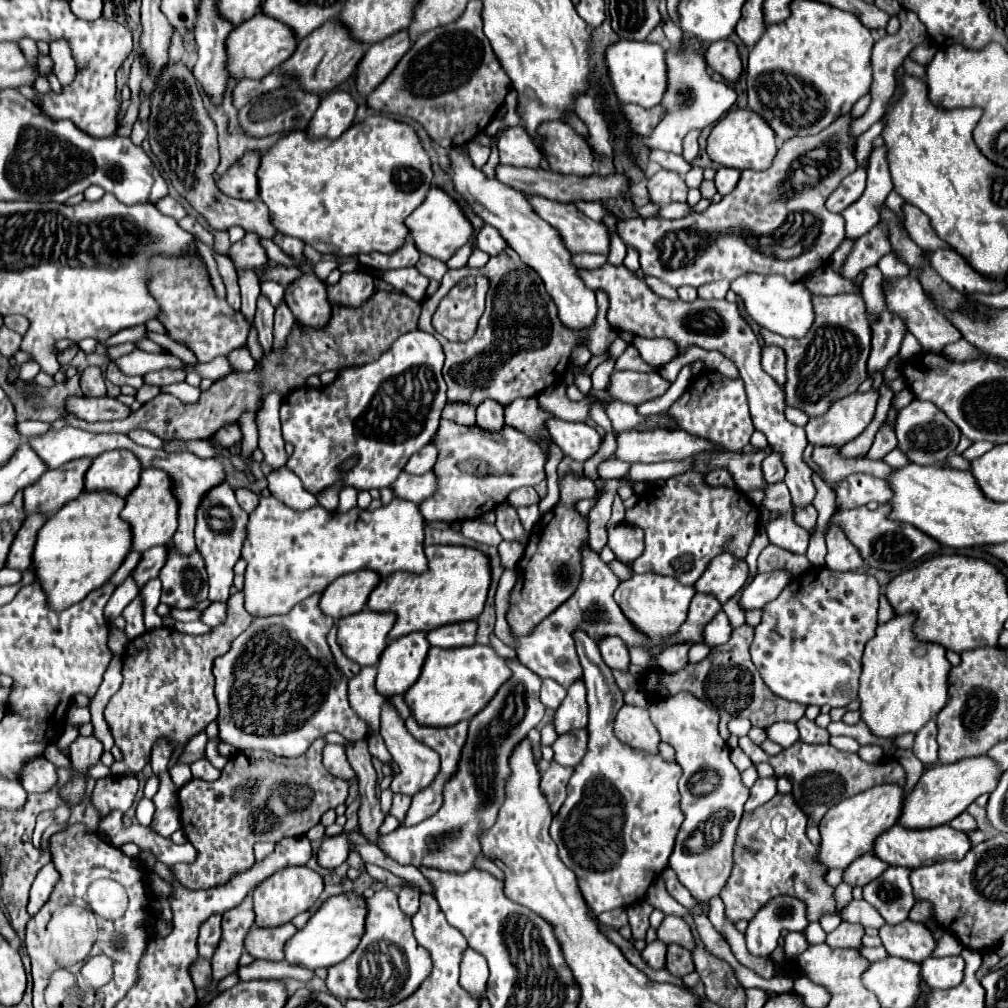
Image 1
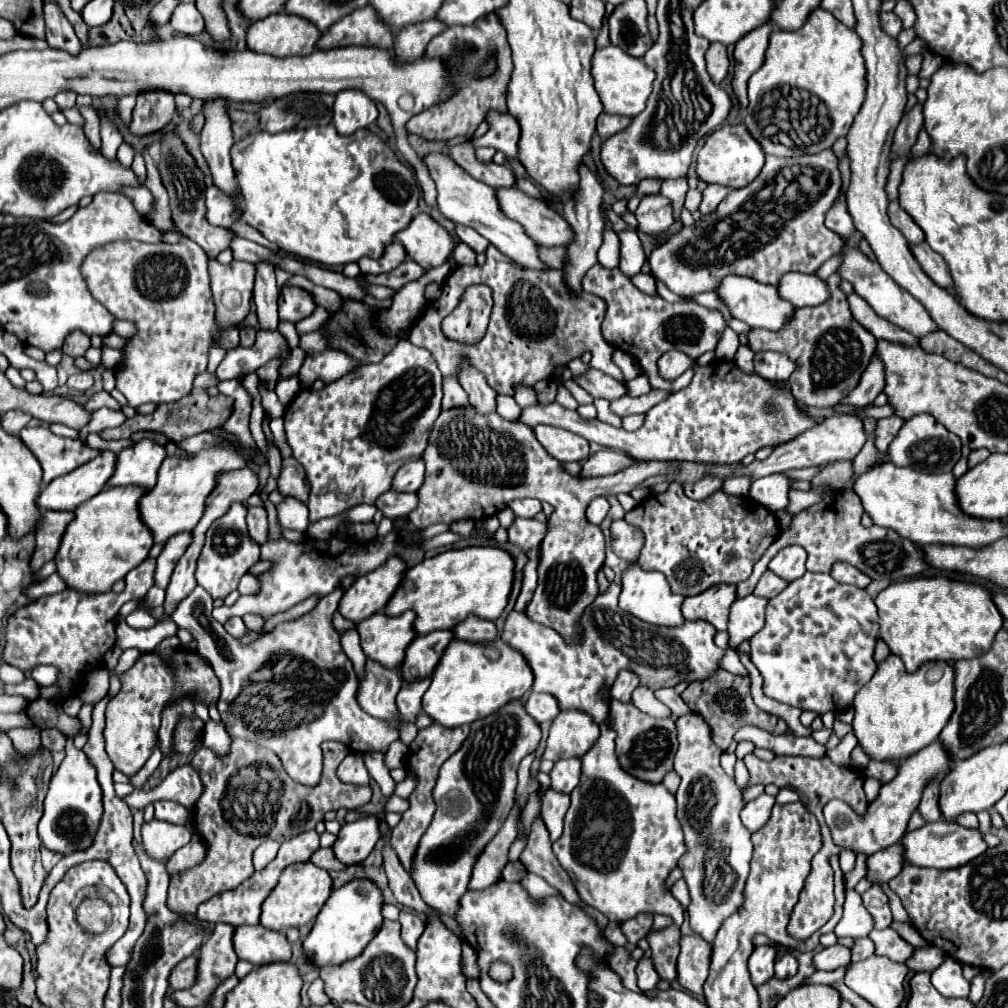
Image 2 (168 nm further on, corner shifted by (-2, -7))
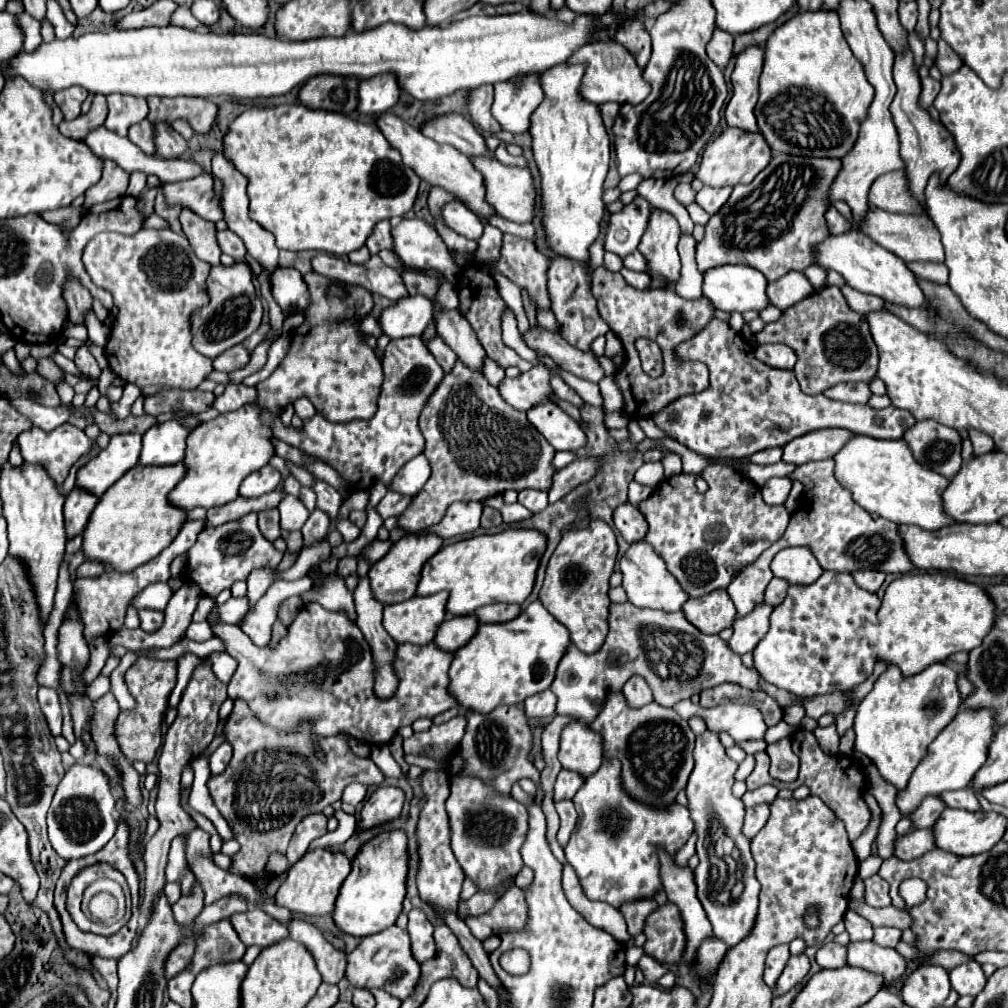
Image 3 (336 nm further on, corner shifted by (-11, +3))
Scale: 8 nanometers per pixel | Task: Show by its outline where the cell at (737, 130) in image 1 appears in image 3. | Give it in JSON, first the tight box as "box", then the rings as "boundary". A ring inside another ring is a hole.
{"box":[697,127,771,187],"boundary":[[[727,127],[721,131],[717,139],[713,139],[701,155],[701,165],[697,171],[697,177],[711,187],[725,187],[725,185],[739,185],[739,183],[751,183],[759,171],[763,171],[771,161],[771,149],[767,147],[767,141],[761,133],[747,135],[747,131],[739,131],[737,127]]]}

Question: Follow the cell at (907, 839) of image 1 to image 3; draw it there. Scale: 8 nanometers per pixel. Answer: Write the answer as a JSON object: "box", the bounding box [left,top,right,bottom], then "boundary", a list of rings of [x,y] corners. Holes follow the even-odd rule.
{"box":[933,809,1007,857],"boundary":[[[945,809],[943,815],[937,819],[937,823],[933,825],[933,839],[939,849],[947,853],[955,853],[959,857],[967,857],[991,849],[1003,837],[1005,827],[1007,827],[1007,819],[997,813],[985,813],[985,811],[969,813],[963,809]]]}

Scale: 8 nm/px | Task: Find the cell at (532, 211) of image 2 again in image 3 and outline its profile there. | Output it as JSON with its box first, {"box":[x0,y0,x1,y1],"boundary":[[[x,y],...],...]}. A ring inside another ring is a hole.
{"box":[471,157,535,223],"boundary":[[[479,157],[479,159],[471,159],[473,165],[481,171],[485,185],[487,185],[487,201],[495,207],[495,211],[499,215],[503,215],[505,219],[511,219],[515,223],[533,223],[535,219],[535,187],[533,187],[533,177],[529,173],[529,169],[521,169],[521,167],[507,167],[503,163],[499,163],[497,159],[487,159],[487,157]]]}

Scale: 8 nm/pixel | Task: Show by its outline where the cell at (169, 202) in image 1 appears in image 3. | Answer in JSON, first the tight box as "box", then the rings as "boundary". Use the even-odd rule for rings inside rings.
{"box":[83,159,129,209],"boundary":[[[107,159],[103,165],[103,177],[99,179],[99,183],[85,191],[85,205],[83,207],[87,209],[95,203],[123,197],[127,191],[127,185],[129,185],[129,173],[125,169],[121,169],[115,161]]]}

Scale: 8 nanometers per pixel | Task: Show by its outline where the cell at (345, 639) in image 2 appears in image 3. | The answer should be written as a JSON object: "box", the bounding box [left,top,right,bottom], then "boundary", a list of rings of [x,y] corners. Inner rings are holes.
{"box":[301,577,357,623],"boundary":[[[329,577],[321,589],[307,591],[301,599],[303,599],[303,603],[317,601],[319,605],[323,605],[329,611],[345,611],[345,615],[351,617],[353,623],[357,621],[353,595],[347,591],[343,577]]]}

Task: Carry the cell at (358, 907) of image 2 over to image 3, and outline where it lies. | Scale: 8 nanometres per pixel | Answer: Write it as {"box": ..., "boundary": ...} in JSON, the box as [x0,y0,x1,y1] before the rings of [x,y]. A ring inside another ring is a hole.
{"box":[333,831,407,937],"boundary":[[[403,831],[381,833],[371,843],[363,845],[351,863],[351,873],[339,889],[333,909],[335,925],[351,937],[367,937],[395,925],[405,899],[407,877],[407,839]]]}

